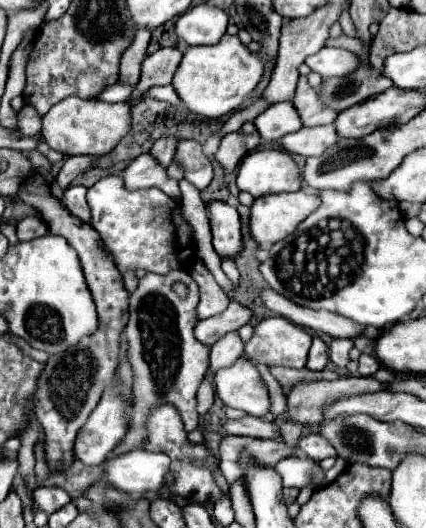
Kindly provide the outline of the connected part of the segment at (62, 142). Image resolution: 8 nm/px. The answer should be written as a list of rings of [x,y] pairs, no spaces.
[[[76,96],[64,98],[42,118],[42,138],[50,148],[66,156],[102,156],[108,154],[122,136],[130,130],[128,102],[106,104],[102,100],[82,100]]]

